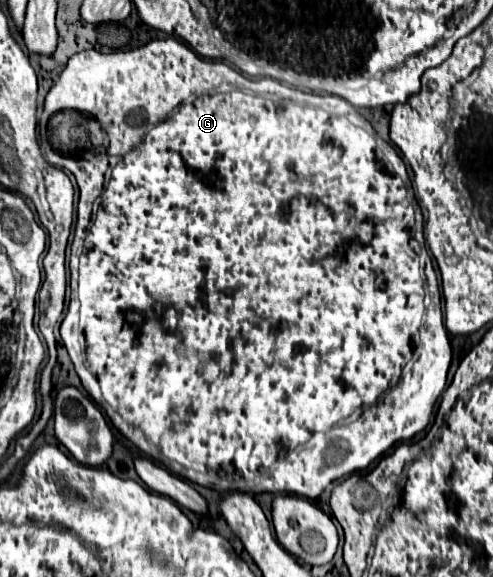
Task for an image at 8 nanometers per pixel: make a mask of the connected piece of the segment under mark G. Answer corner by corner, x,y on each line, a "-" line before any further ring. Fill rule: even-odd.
175,38
153,40
135,50
115,50
109,54
85,50
69,58
67,66
45,96
45,114
41,118
41,154
49,164
69,170
75,176
81,192
69,266
71,300
67,316
61,324
61,338
85,390
101,408
105,408
115,428
141,452
155,458
157,462
161,454
163,464
169,470
201,486
211,486
219,492
273,492
315,500
331,482
367,468
375,458
383,456
397,442
411,440
415,434
425,430
433,414
433,404
447,386
453,346
451,336
443,324
440,286
435,270
431,269
432,257
427,254
425,246
421,254
415,250
416,236
422,239
418,239
419,243
425,244
424,219
402,158
366,119
357,115
357,106
351,102
341,104
339,110
343,114
337,114
329,108
323,108
323,104
317,106
315,98
313,104
297,102
295,90
307,96
319,96
319,100
325,96
331,100
333,96
335,104
331,106
339,106
337,98
341,96
337,94
303,90
301,86
297,88
269,76
259,78
244,75
223,60
199,58
189,46
-
61,110
103,116
101,130
107,132
109,138
105,154
85,158
81,154
71,156
71,152
55,148
49,142
47,120
51,114
-
96,201
100,203
99,210
93,224
89,225
91,206
-
75,328
79,336
85,338
85,354
75,338

